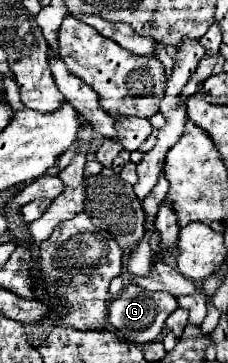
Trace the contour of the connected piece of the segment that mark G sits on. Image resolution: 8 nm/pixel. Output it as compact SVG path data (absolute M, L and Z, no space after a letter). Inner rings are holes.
M129 284L123 288L123 292L111 302L109 306L109 324L121 332L125 340L135 340L135 342L151 342L157 340L167 316L177 308L177 300L171 298L165 292L147 292L145 288L139 288L137 284Z

